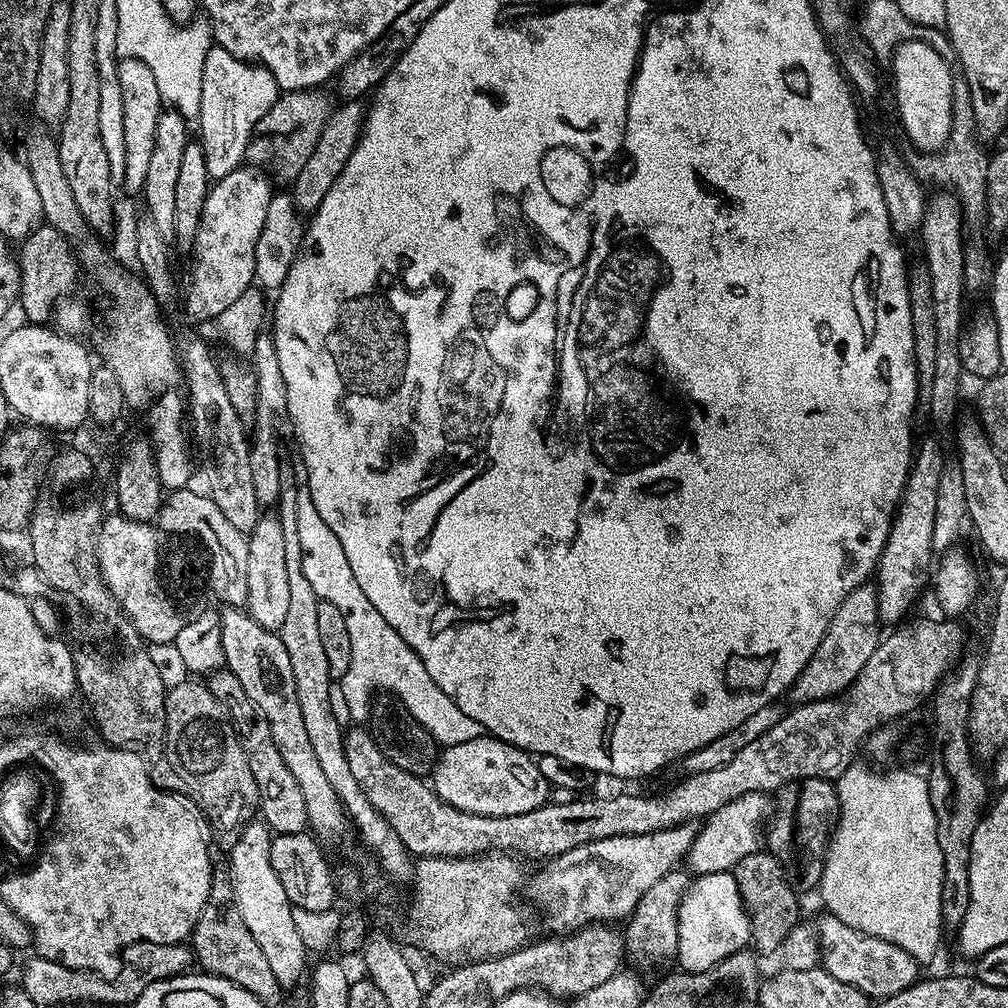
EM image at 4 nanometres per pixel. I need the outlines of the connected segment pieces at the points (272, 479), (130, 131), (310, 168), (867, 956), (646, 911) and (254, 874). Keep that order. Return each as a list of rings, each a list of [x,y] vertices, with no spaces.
[[[261,334],[254,342],[250,357],[250,367],[257,380],[257,422],[250,435],[249,458],[251,477],[254,478],[254,494],[260,506],[275,505],[279,498],[279,468],[282,457],[276,446],[280,436],[281,420],[288,415],[286,398],[286,378],[282,378],[282,366],[278,366],[278,350],[271,335]]]
[[[121,59],[116,69],[124,103],[122,131],[126,134],[126,170],[122,184],[130,191],[140,194],[144,190],[150,157],[154,151],[154,132],[158,130],[162,101],[158,94],[158,82],[154,82],[154,73],[150,70],[150,66],[146,66],[146,62]]]
[[[350,100],[333,107],[326,126],[322,126],[322,138],[318,138],[318,146],[310,153],[310,158],[302,170],[298,170],[296,179],[291,181],[290,195],[296,203],[296,210],[301,214],[311,214],[318,210],[322,198],[330,191],[330,186],[338,182],[338,174],[350,162],[350,154],[354,154],[354,146],[360,141],[360,133],[364,131],[366,108],[360,100]]]
[[[824,914],[818,923],[820,938],[820,958],[822,966],[838,982],[846,982],[873,1001],[884,1000],[888,996],[906,990],[921,979],[922,968],[915,958],[906,954],[894,942],[886,942],[882,938],[874,938],[870,934],[862,934],[862,930],[854,930],[854,926],[846,926],[839,918]]]
[[[673,870],[667,872],[638,902],[622,928],[624,950],[629,961],[641,964],[644,968],[652,968],[655,964],[664,964],[675,957],[678,950],[678,906],[682,902],[684,892],[689,886],[690,876],[687,871]]]
[[[249,822],[240,831],[238,842],[234,842],[226,857],[235,900],[234,907],[240,922],[246,924],[246,929],[250,930],[250,934],[258,942],[259,949],[266,954],[267,963],[282,988],[290,990],[303,976],[305,979],[310,953],[294,926],[292,903],[286,898],[286,890],[282,890],[282,882],[278,882],[278,874],[274,874],[274,866],[270,866],[272,837],[273,833],[267,824]]]

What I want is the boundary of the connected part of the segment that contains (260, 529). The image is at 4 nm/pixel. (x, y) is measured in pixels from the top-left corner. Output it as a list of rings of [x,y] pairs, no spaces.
[[[261,515],[247,538],[246,590],[248,591],[248,602],[246,611],[252,615],[254,622],[258,622],[258,626],[278,630],[285,621],[289,607],[289,579],[286,574],[282,526],[275,515]]]

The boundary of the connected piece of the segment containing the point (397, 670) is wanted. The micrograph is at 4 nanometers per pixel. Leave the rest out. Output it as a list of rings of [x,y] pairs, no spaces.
[[[300,490],[297,494],[295,515],[302,549],[302,571],[318,600],[330,602],[330,606],[336,607],[342,614],[350,634],[350,666],[346,674],[338,678],[338,696],[344,699],[344,708],[352,722],[364,722],[371,714],[372,695],[381,688],[384,692],[393,692],[400,699],[399,707],[417,720],[437,745],[447,746],[478,738],[482,734],[480,724],[462,714],[455,702],[442,694],[438,682],[434,682],[426,666],[422,666],[422,658],[418,658],[402,634],[398,634],[398,630],[394,630],[394,626],[390,626],[390,622],[378,614],[370,598],[366,598],[366,593],[358,586],[358,578],[354,578],[354,570],[350,570],[342,542],[338,542],[334,530],[322,522],[322,514],[318,514],[318,506],[314,506],[307,490]]]

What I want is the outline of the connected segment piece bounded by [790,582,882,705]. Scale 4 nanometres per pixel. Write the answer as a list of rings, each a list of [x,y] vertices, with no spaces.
[[[871,583],[859,584],[850,594],[846,594],[846,602],[838,606],[838,614],[830,618],[830,626],[818,642],[818,650],[806,662],[802,674],[792,683],[790,696],[796,699],[797,705],[812,704],[816,700],[828,700],[832,696],[839,697],[847,693],[856,683],[858,674],[870,662],[870,654],[880,645],[882,639],[882,621],[878,614],[878,598],[875,587]]]

